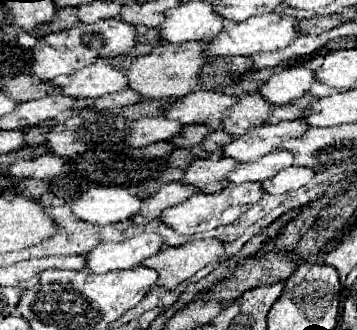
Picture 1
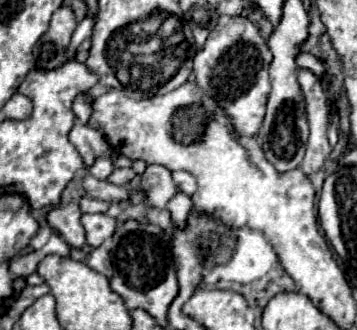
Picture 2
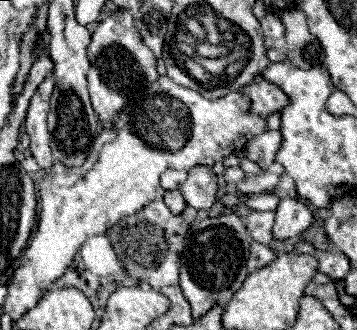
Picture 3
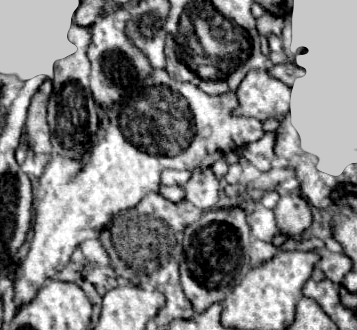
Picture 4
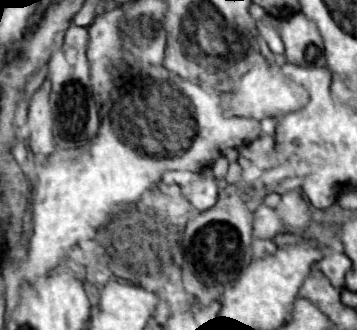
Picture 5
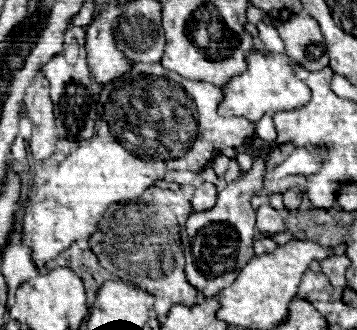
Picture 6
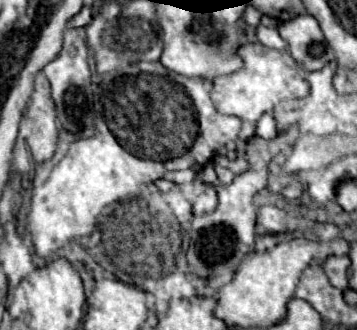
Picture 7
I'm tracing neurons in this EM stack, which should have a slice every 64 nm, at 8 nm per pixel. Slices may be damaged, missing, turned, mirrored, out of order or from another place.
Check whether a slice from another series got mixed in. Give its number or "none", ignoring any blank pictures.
1

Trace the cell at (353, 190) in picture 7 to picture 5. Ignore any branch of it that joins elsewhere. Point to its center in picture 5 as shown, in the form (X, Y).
(351, 201)

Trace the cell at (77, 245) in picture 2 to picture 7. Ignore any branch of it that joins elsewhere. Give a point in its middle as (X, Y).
(294, 191)

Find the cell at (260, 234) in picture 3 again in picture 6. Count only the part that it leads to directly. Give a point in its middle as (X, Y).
(269, 222)

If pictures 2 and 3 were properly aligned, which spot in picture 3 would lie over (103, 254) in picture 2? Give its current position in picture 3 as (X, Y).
(253, 254)

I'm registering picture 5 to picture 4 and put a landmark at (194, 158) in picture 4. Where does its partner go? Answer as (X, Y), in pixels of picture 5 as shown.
(194, 158)

